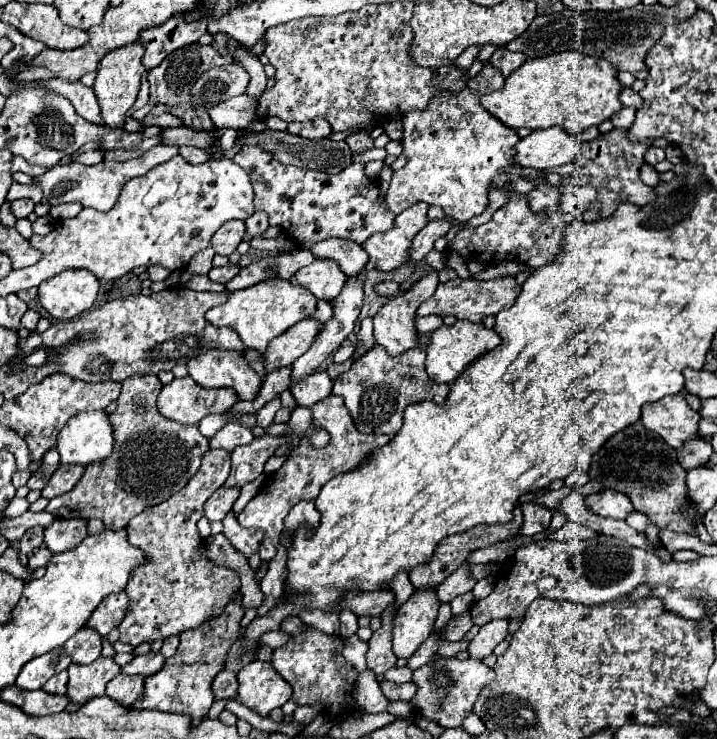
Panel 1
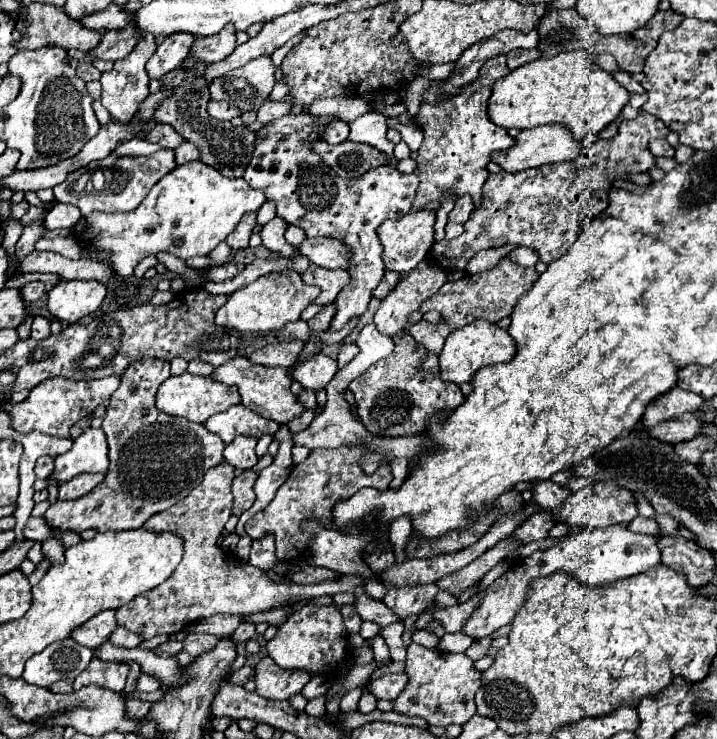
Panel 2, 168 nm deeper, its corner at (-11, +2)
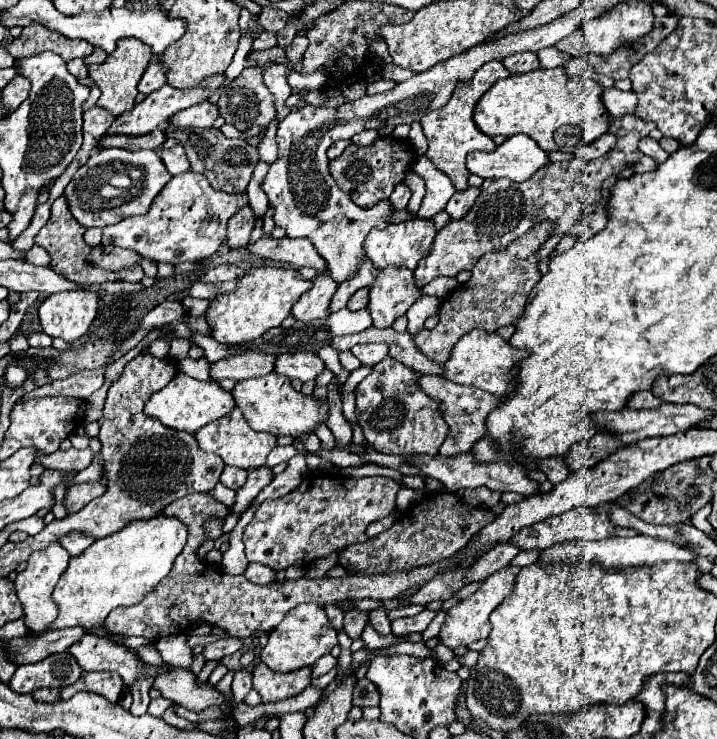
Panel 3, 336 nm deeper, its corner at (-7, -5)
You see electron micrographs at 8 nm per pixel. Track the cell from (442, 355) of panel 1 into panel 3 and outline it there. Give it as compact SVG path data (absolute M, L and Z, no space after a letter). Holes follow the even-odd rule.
M470 330L468 334L464 334L454 348L450 350L450 358L448 362L442 366L442 378L456 382L456 384L464 384L464 386L474 386L480 390L486 390L494 396L506 396L508 390L512 388L512 380L516 376L516 372L512 370L522 358L526 358L528 354L524 350L512 348L502 336L498 334L488 334L484 330Z

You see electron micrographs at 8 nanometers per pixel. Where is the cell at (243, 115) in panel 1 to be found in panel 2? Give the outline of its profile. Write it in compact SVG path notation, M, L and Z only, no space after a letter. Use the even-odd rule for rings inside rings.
M210 99L208 101L208 115L218 119L218 121L230 121L232 117L240 117L242 113L236 107L228 105L226 101L212 101Z

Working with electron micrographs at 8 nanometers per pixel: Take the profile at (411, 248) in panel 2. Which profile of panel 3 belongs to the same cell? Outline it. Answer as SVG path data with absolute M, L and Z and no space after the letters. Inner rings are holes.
M414 218L402 224L388 224L388 228L378 230L372 228L372 232L368 234L368 240L364 242L366 248L366 256L372 260L372 264L378 270L384 270L388 266L406 266L410 270L414 270L418 266L418 262L430 252L432 240L436 236L436 228L432 220L422 220L422 218Z

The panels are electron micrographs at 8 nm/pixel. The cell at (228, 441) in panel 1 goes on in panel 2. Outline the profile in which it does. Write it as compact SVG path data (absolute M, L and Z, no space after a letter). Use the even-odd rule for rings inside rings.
M236 437L236 441L226 445L224 461L228 461L228 465L232 465L238 471L252 469L258 463L254 447L256 447L254 437Z

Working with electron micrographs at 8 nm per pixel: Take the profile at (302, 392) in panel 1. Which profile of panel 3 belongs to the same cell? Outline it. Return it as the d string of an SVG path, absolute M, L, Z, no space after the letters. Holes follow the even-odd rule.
M294 352L294 354L280 354L276 358L278 374L288 376L290 380L310 382L316 380L320 372L326 370L326 364L314 352Z

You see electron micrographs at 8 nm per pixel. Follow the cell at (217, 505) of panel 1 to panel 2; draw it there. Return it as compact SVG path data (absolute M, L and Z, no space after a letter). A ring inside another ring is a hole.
M242 471L238 473L238 477L234 477L234 485L232 485L232 493L234 493L234 509L232 515L240 517L246 509L252 507L254 503L254 483L258 479L258 471Z

